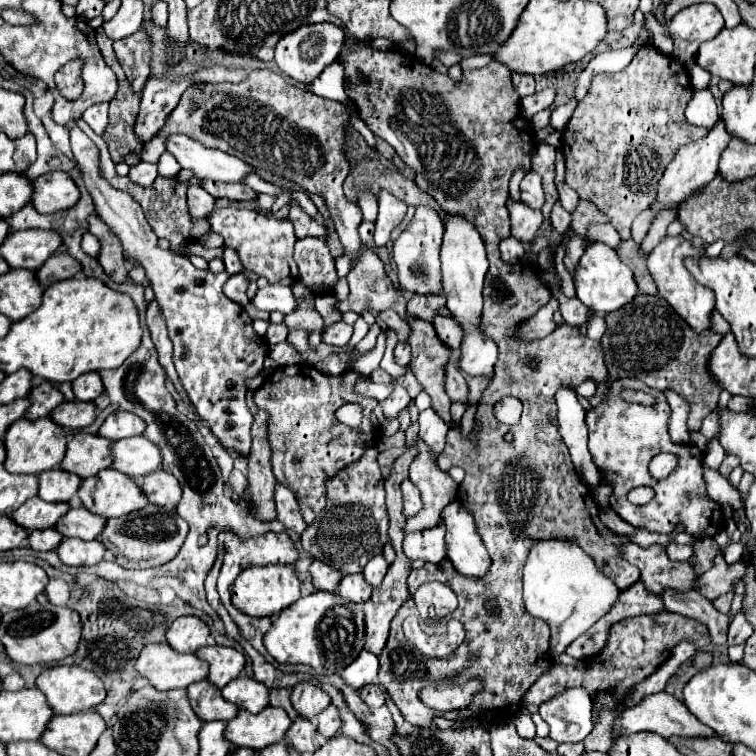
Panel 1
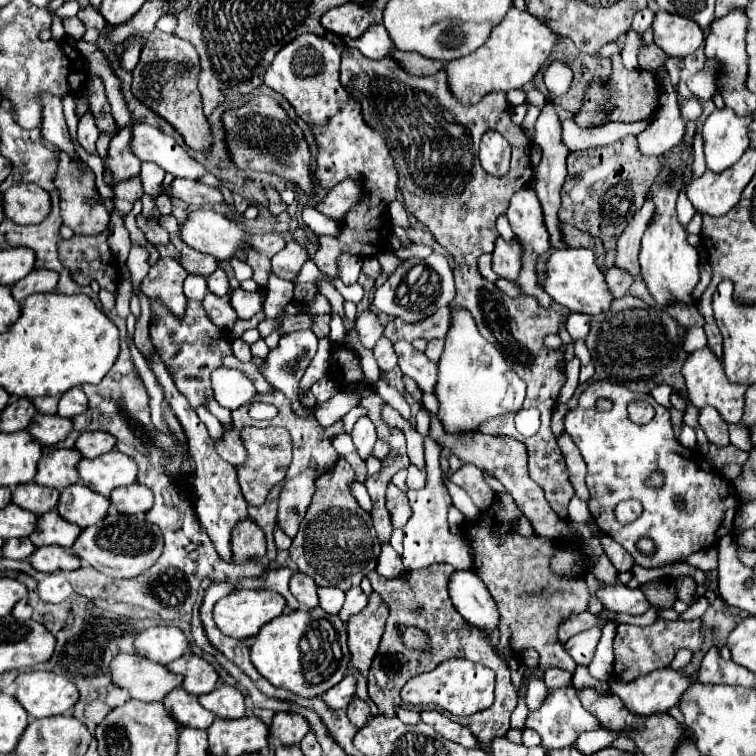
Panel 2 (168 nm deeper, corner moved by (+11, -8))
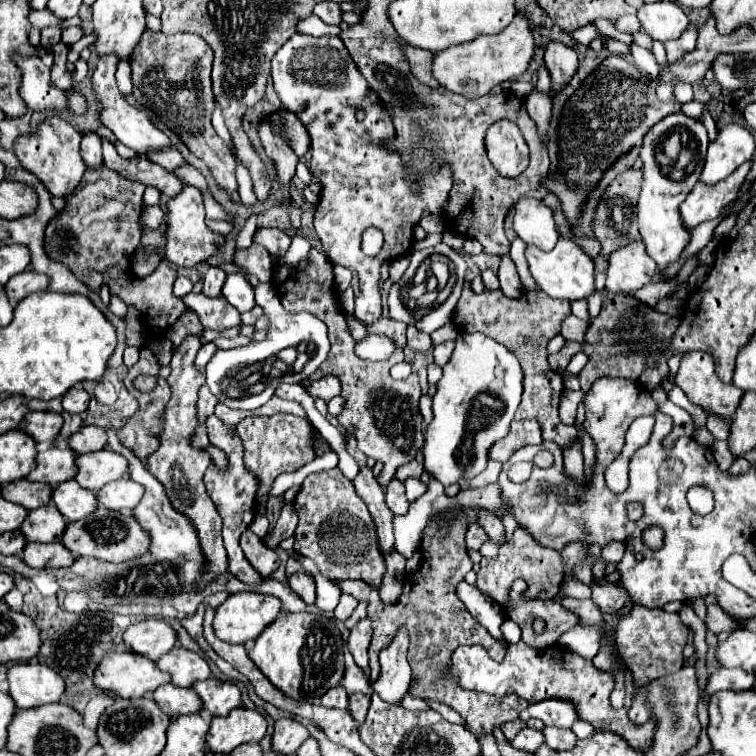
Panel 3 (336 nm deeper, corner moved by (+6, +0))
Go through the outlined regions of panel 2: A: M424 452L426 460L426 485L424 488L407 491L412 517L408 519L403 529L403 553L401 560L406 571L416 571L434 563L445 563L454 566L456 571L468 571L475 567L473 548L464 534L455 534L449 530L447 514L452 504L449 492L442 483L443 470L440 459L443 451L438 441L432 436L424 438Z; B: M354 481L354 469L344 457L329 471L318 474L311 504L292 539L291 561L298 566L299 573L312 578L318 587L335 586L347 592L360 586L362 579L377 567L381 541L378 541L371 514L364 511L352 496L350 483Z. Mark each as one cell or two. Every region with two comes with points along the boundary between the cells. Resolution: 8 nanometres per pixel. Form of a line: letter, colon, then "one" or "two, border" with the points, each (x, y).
A: one
B: one

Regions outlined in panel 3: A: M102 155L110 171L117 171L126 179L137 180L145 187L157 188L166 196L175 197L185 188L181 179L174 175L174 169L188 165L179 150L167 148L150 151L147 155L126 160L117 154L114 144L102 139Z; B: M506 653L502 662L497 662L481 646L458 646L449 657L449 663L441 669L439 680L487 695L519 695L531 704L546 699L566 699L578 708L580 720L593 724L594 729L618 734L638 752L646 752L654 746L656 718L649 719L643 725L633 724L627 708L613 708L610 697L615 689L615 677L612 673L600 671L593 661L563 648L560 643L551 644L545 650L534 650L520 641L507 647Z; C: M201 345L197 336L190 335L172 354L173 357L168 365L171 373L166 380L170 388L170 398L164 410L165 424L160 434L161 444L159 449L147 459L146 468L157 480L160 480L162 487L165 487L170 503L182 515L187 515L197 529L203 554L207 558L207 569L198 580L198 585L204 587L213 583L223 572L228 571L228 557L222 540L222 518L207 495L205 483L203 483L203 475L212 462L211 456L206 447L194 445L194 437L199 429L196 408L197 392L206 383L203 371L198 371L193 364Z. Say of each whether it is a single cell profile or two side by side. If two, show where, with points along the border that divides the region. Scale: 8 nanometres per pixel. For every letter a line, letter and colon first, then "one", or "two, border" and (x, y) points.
A: two, border (145, 155), (152, 161), (173, 171)
B: one
C: one

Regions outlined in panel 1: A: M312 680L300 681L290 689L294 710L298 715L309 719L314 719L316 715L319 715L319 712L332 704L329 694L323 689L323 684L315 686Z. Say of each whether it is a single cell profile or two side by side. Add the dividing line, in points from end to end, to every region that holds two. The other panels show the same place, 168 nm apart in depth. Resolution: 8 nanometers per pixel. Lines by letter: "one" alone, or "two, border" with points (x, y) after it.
A: one

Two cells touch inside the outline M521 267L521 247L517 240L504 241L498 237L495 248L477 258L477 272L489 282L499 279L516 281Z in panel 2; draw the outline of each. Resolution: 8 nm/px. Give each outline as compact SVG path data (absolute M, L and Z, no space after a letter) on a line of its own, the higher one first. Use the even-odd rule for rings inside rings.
M498 237L495 248L490 250L492 256L492 271L499 279L516 281L521 267L521 247L517 240L504 241Z
M484 251L482 255L477 258L477 272L482 278L489 280L489 282L496 282L499 276L492 271L492 256L490 251Z

